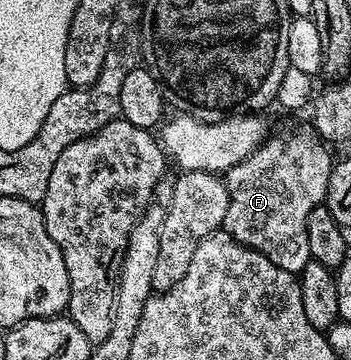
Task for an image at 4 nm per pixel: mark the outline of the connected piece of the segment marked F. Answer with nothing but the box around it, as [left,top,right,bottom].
[222,130,332,276]

